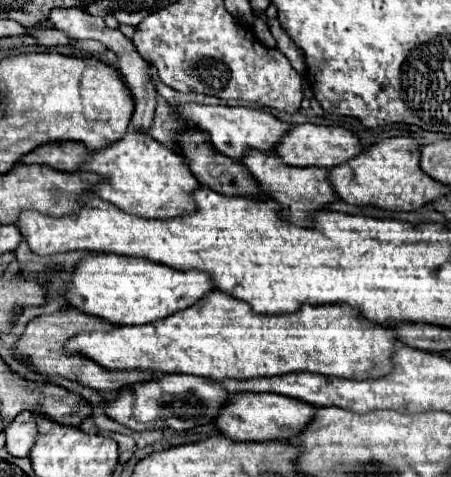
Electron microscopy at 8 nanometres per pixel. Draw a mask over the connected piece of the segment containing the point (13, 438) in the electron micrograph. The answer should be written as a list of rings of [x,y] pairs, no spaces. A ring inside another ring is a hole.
[[[31,411],[17,415],[17,419],[5,429],[5,435],[7,435],[5,449],[15,457],[27,457],[31,447],[35,445],[37,435],[35,415]]]

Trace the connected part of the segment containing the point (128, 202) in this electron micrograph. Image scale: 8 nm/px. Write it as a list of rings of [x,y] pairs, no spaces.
[[[127,131],[125,137],[111,147],[89,153],[87,163],[81,165],[81,169],[103,175],[105,181],[99,183],[93,193],[123,209],[125,213],[153,219],[169,219],[195,211],[193,191],[201,185],[189,171],[187,161],[181,153],[167,149],[147,133]]]

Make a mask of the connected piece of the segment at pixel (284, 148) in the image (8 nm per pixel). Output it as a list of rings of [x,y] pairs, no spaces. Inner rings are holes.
[[[293,125],[293,129],[283,137],[283,141],[277,145],[275,155],[279,155],[287,165],[293,167],[337,167],[353,157],[357,157],[363,151],[361,141],[355,133],[351,133],[345,127],[323,127],[323,125]]]

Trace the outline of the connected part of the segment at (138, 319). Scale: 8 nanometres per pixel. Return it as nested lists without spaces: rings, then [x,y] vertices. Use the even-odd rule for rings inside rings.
[[[89,255],[73,273],[69,303],[115,325],[145,325],[169,317],[213,291],[213,279],[203,271],[177,271],[163,263],[121,255]]]

